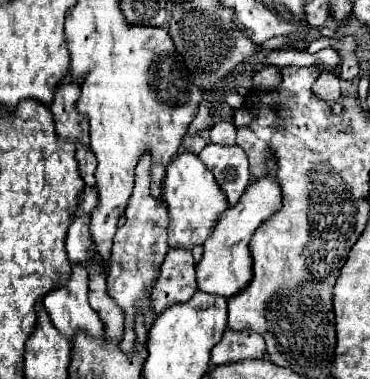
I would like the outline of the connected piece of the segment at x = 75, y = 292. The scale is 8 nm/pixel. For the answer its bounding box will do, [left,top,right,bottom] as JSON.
[43,265,103,341]

